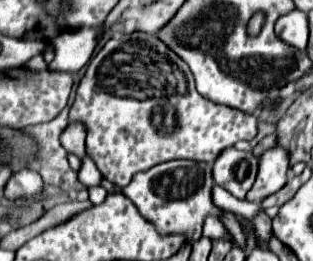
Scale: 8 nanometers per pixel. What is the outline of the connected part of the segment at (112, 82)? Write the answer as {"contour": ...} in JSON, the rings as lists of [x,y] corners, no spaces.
{"contour":[[[140,31],[106,41],[90,59],[68,121],[86,127],[88,157],[96,163],[102,177],[118,187],[126,187],[138,171],[164,161],[192,159],[214,163],[224,149],[242,139],[250,141],[258,133],[254,115],[204,99],[194,87],[188,65],[156,35]]]}

